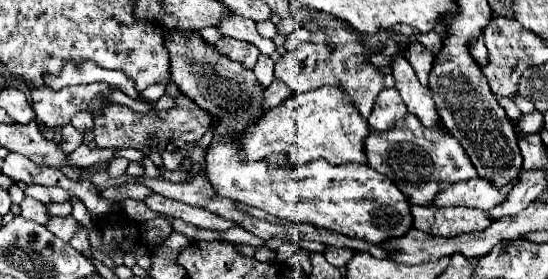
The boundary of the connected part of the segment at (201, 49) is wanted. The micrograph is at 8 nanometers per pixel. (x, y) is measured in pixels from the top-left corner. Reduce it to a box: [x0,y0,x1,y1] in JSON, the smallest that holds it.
[167,32,413,244]

